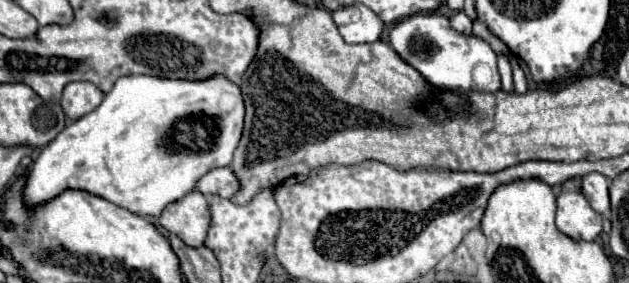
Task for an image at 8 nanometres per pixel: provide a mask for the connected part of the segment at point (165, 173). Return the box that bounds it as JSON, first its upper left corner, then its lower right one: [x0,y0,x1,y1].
[21,75,243,217]

